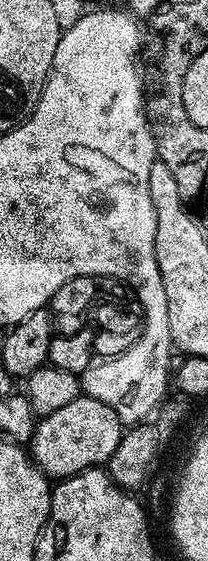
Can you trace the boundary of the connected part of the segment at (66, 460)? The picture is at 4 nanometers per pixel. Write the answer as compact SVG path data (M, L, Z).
M81 395L59 412L45 415L35 424L28 451L49 478L61 481L89 467L107 464L123 434L122 422L111 406Z

